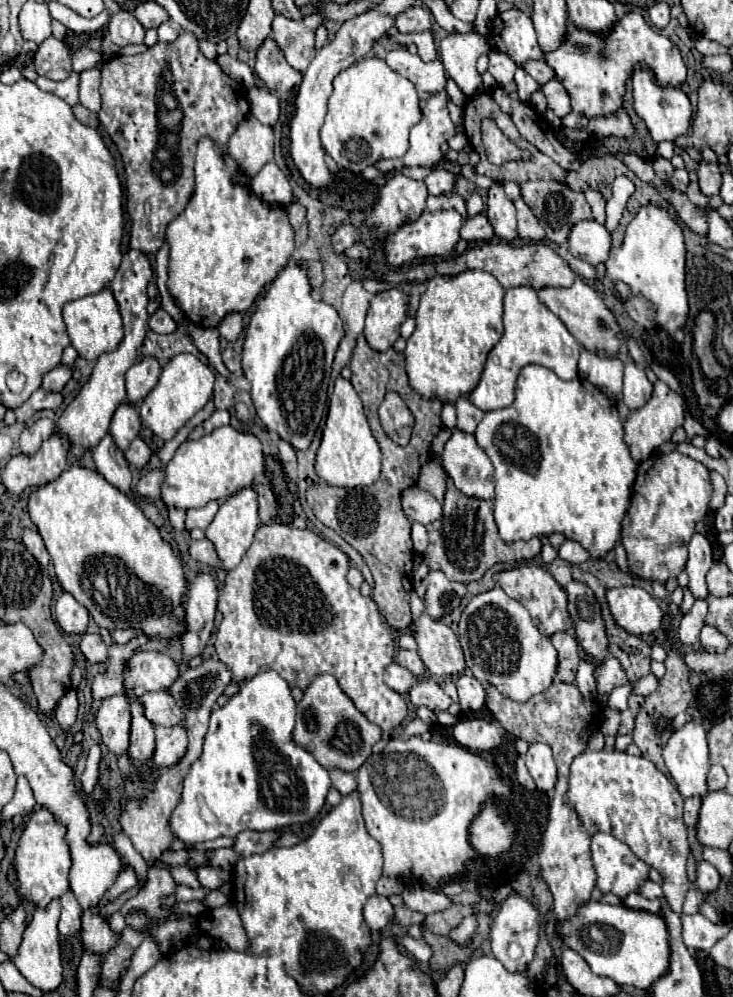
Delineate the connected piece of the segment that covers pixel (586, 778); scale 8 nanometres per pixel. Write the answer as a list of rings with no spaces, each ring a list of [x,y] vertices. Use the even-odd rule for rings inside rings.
[[[585,751],[577,755],[571,763],[569,789],[567,789],[565,799],[569,805],[575,807],[589,835],[595,835],[597,831],[611,833],[613,837],[627,843],[641,861],[657,869],[663,877],[661,889],[665,893],[665,899],[669,901],[675,913],[681,913],[685,893],[691,885],[689,875],[687,875],[687,857],[691,849],[687,841],[687,827],[683,823],[683,797],[679,795],[677,787],[655,767],[655,763],[651,763],[645,757],[627,755],[625,751],[597,751],[597,753]]]

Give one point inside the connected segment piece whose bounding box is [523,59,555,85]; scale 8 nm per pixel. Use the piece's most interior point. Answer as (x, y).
(539, 70)

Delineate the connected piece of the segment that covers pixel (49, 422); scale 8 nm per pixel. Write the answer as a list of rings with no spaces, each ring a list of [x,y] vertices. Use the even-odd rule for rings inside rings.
[[[43,417],[43,419],[33,421],[33,423],[27,425],[27,427],[23,429],[23,433],[21,433],[21,451],[27,453],[27,455],[33,455],[33,453],[39,449],[39,445],[41,445],[49,435],[53,435],[53,433],[55,433],[55,421],[53,421],[53,419]]]

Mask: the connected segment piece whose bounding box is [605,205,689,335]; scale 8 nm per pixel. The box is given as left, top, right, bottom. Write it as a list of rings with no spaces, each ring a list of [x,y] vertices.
[[[645,205],[639,209],[635,219],[627,225],[625,241],[607,259],[605,291],[611,291],[611,281],[625,281],[633,291],[643,293],[655,305],[657,323],[673,335],[685,325],[689,315],[687,291],[685,291],[685,241],[681,225],[669,215],[665,207]]]

